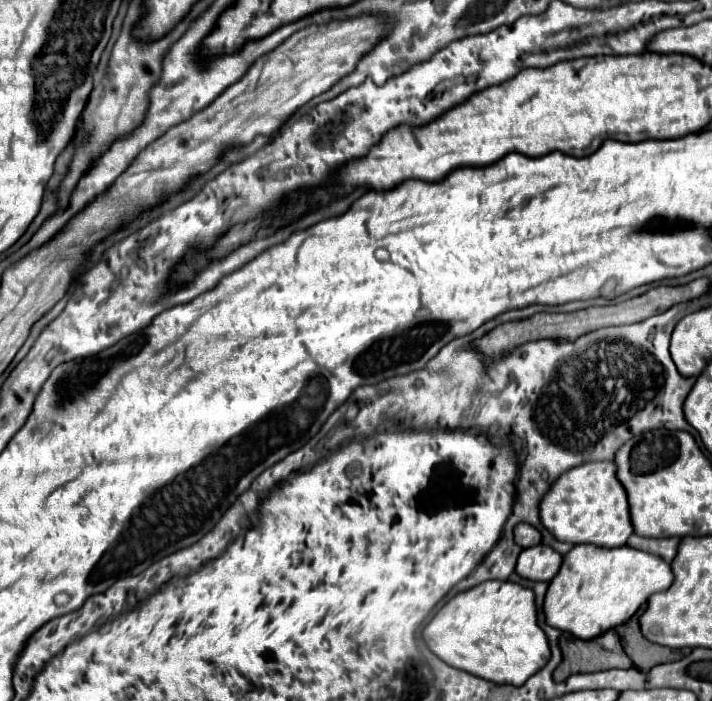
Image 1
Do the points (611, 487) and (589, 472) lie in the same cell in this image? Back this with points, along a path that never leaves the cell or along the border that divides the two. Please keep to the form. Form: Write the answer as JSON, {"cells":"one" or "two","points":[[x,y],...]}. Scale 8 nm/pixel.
{"cells":"one","points":[[603,477]]}

